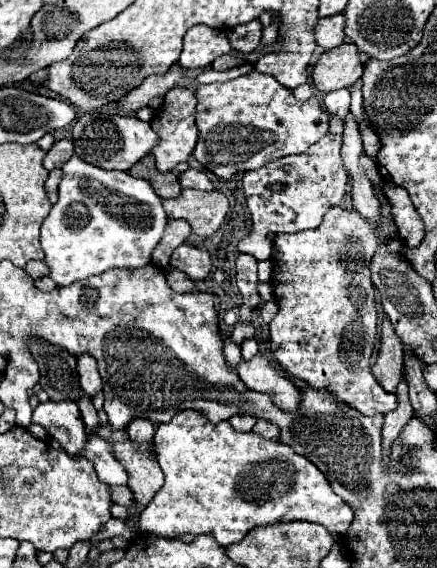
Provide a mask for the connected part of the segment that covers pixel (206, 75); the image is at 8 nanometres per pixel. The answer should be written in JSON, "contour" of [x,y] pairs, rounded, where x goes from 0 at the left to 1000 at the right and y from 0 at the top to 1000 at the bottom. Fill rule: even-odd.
{"contour":[[[563,111],[563,114],[549,114],[549,118],[531,118],[522,125],[490,125],[490,121],[471,121],[462,125],[449,139],[453,146],[494,146],[494,143],[526,143],[526,139],[540,139],[549,132],[563,132],[577,125],[577,114]]]}

